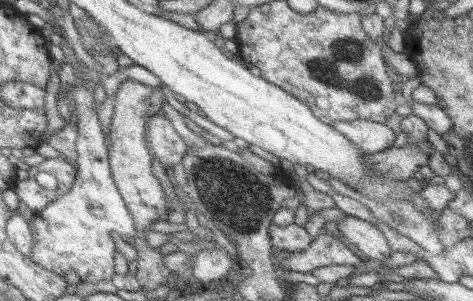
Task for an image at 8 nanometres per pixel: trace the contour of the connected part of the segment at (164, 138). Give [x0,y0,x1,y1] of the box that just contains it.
[144,115,186,169]

